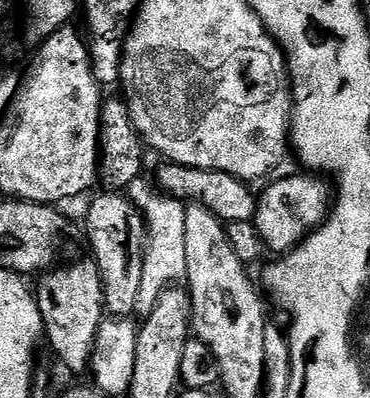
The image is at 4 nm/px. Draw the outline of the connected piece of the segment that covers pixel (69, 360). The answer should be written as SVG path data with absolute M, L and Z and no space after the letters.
M92 258L77 260L66 268L54 267L36 281L35 299L37 309L45 323L44 339L49 339L57 356L73 372L90 367L93 346L101 330L105 310L105 287L99 274L99 266Z

